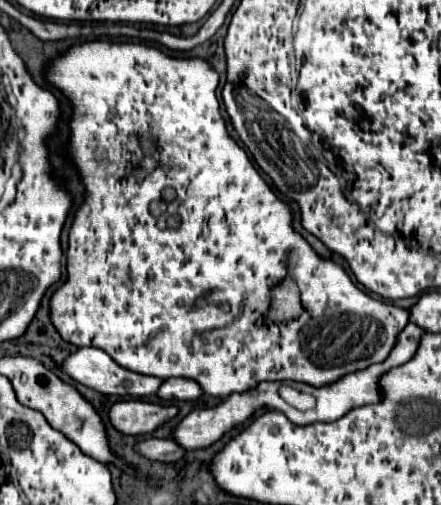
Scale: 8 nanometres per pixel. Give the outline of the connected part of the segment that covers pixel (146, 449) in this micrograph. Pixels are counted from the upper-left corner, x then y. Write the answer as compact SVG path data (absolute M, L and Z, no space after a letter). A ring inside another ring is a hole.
M148 438L142 440L136 450L150 458L150 460L162 460L162 462L178 462L180 458L184 458L186 450L180 448L180 444L172 438Z

